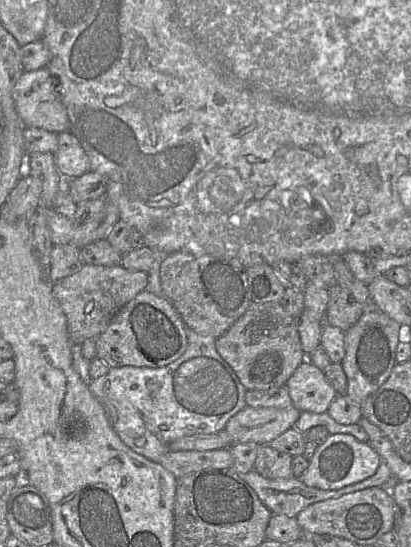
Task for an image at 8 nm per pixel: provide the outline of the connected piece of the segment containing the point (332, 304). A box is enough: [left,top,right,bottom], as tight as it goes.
[325,283,364,332]

